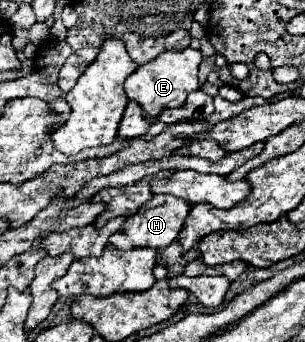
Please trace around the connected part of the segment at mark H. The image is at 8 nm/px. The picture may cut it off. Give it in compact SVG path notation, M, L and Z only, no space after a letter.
M155 194L149 202L145 202L139 208L137 214L133 214L125 220L123 228L109 238L109 244L113 244L119 250L129 250L129 248L135 248L135 246L149 246L149 248L163 250L177 238L189 210L191 210L189 202L185 202L181 198L175 198L175 196L169 196L169 194Z

